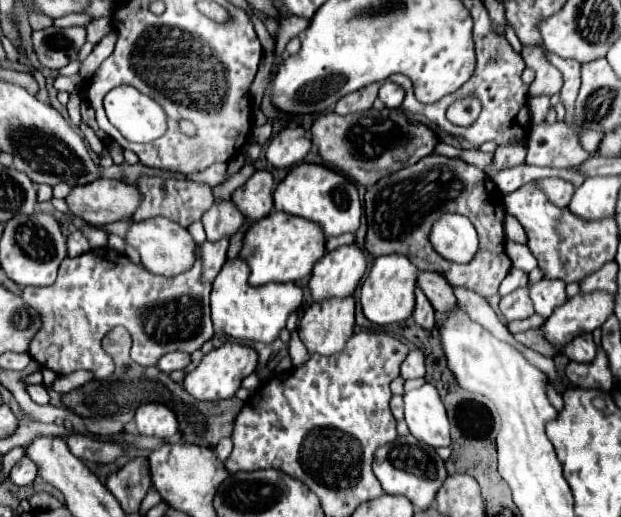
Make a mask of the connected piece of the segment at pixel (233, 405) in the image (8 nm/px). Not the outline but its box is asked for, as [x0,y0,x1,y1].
[63,327,243,449]

